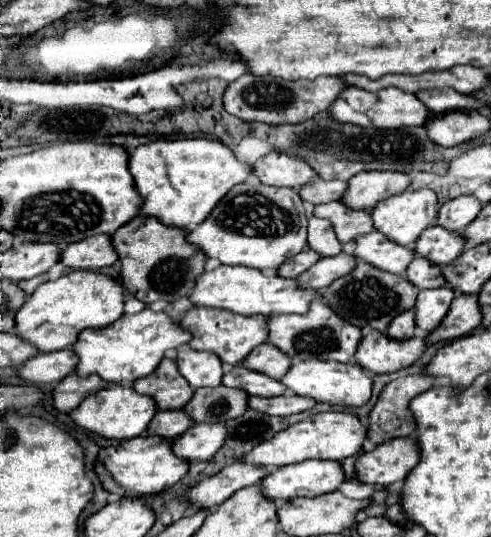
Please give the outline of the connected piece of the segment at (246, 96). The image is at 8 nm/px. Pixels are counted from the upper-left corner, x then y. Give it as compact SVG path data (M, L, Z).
M245 74L229 84L223 104L227 112L241 120L263 122L265 118L265 124L299 124L311 120L319 112L325 112L345 88L345 80L337 76L321 76L317 80L283 80L275 76Z

